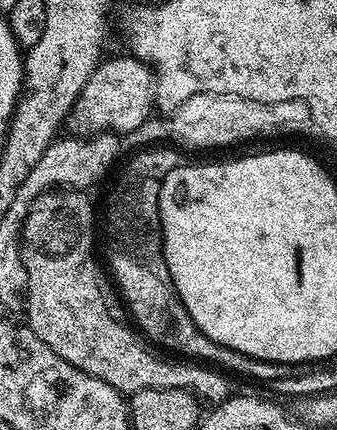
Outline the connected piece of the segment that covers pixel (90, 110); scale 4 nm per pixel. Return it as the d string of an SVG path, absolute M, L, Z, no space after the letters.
M132 54L117 56L114 60L102 59L96 70L91 74L91 78L83 86L71 113L72 131L77 134L96 134L99 132L111 132L114 134L124 134L143 126L146 120L150 119L155 108L155 97L153 94L154 79L153 73L148 64L138 60Z

